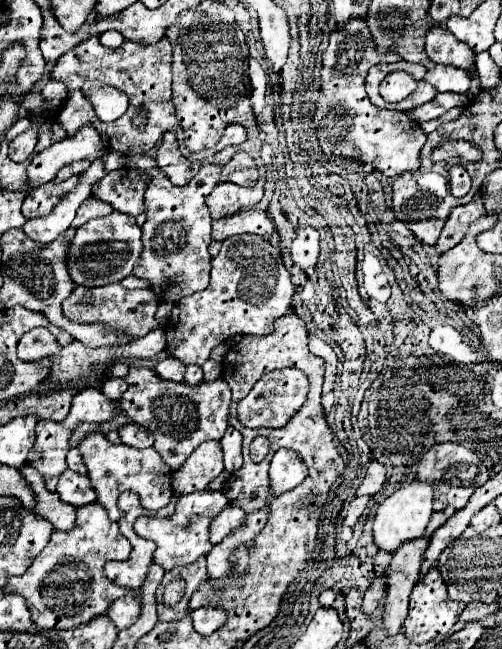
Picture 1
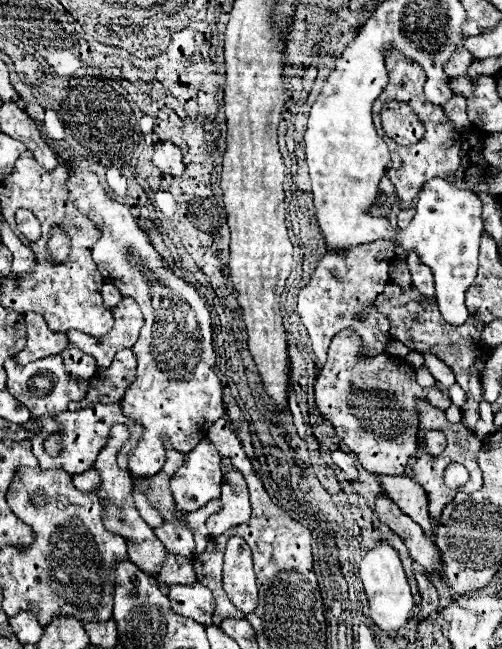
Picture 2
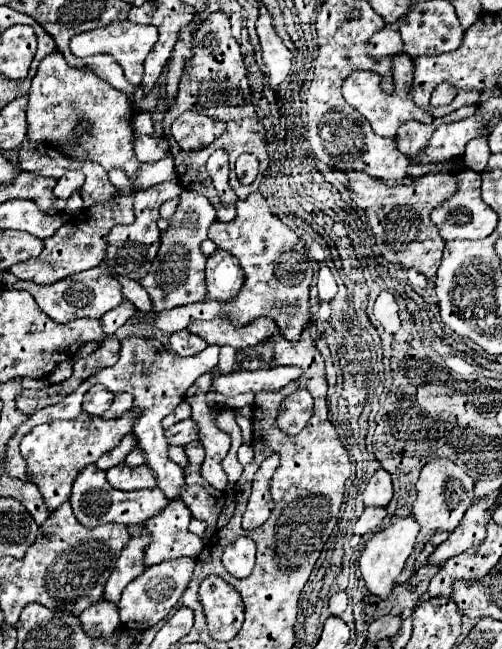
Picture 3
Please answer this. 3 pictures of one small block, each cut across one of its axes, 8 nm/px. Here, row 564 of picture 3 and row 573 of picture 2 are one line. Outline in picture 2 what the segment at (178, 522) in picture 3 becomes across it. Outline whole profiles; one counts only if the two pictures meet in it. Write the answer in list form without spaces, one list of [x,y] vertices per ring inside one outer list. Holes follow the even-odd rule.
[[[124,424],[112,426],[112,438],[110,438],[108,446],[98,454],[96,466],[94,466],[94,470],[100,476],[100,486],[96,488],[96,494],[98,494],[98,498],[102,500],[102,506],[104,506],[104,510],[102,510],[104,526],[110,532],[120,534],[120,536],[126,538],[126,542],[128,542],[128,558],[142,572],[146,572],[148,576],[152,576],[160,568],[160,562],[166,558],[166,548],[154,536],[152,528],[140,518],[140,514],[138,514],[138,510],[134,506],[134,498],[132,498],[132,476],[126,470],[120,470],[118,464],[116,464],[116,452],[120,450],[120,446],[126,440],[128,440],[128,426],[124,426]]]

